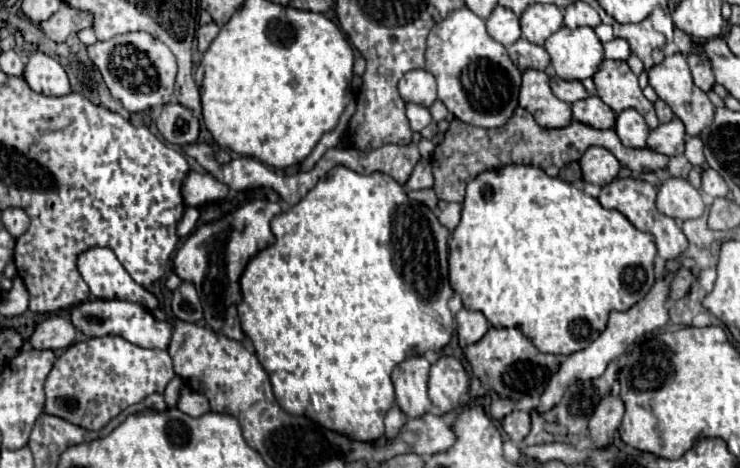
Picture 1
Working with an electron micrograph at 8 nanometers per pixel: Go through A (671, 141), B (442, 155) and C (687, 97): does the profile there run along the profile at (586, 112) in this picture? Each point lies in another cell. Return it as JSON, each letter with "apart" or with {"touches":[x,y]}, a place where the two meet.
{"A":"apart","B":{"touches":[591,126]},"C":"apart"}

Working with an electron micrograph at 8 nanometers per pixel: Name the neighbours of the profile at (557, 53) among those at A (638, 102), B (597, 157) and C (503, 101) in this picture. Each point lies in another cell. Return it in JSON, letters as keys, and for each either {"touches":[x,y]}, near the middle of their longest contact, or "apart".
{"A":{"touches":[598,67]},"B":"apart","C":"apart"}

